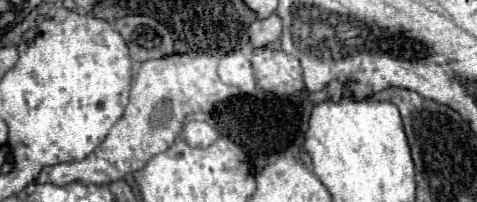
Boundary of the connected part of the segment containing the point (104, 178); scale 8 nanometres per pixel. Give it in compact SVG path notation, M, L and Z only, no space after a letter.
M173 54L159 60L147 60L139 68L123 116L113 124L107 138L81 162L43 168L37 182L51 182L55 186L67 186L71 182L101 186L121 180L125 174L143 168L143 164L159 152L165 152L179 136L181 120L187 114L211 112L217 102L223 102L233 94L237 94L237 88L219 80L217 60L209 54Z

